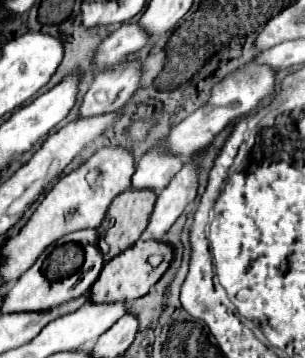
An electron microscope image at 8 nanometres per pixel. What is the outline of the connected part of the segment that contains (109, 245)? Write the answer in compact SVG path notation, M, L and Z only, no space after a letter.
M135 188L115 196L103 224L99 226L99 246L105 260L121 254L141 238L153 212L155 198L153 190Z

